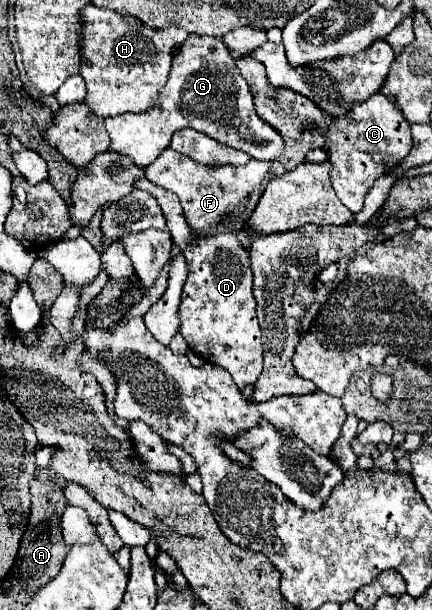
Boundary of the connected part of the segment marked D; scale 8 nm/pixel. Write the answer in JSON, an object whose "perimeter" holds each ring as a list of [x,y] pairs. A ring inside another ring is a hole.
{"perimeter":[[[138,178],[134,186],[156,196],[168,220],[172,242],[180,248],[188,262],[188,278],[180,304],[180,334],[186,338],[188,346],[206,362],[226,368],[238,388],[256,382],[262,372],[264,348],[256,318],[256,300],[252,296],[252,272],[248,268],[246,248],[238,242],[234,232],[214,234],[196,242],[198,236],[188,228],[180,202],[172,192],[156,184],[148,184],[144,178]]]}

